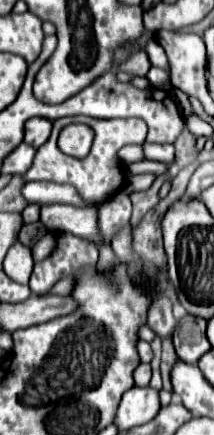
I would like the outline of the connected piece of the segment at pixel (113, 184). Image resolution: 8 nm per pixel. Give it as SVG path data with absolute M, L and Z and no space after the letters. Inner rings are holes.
M70 116L70 118L58 118L54 120L52 126L52 134L48 138L46 144L42 144L36 150L34 162L30 166L28 172L24 172L24 180L32 182L32 180L46 180L46 182L56 182L56 184L72 184L78 194L82 196L82 200L92 202L92 204L102 204L106 202L110 196L114 196L120 188L126 186L126 172L124 166L118 158L118 150L126 144L142 144L146 140L146 122L142 118L126 118L126 120L98 120L98 118L90 118L90 116ZM72 122L82 122L88 124L94 130L94 144L92 150L86 158L78 160L78 158L70 158L66 154L62 154L56 146L58 140L58 132Z

